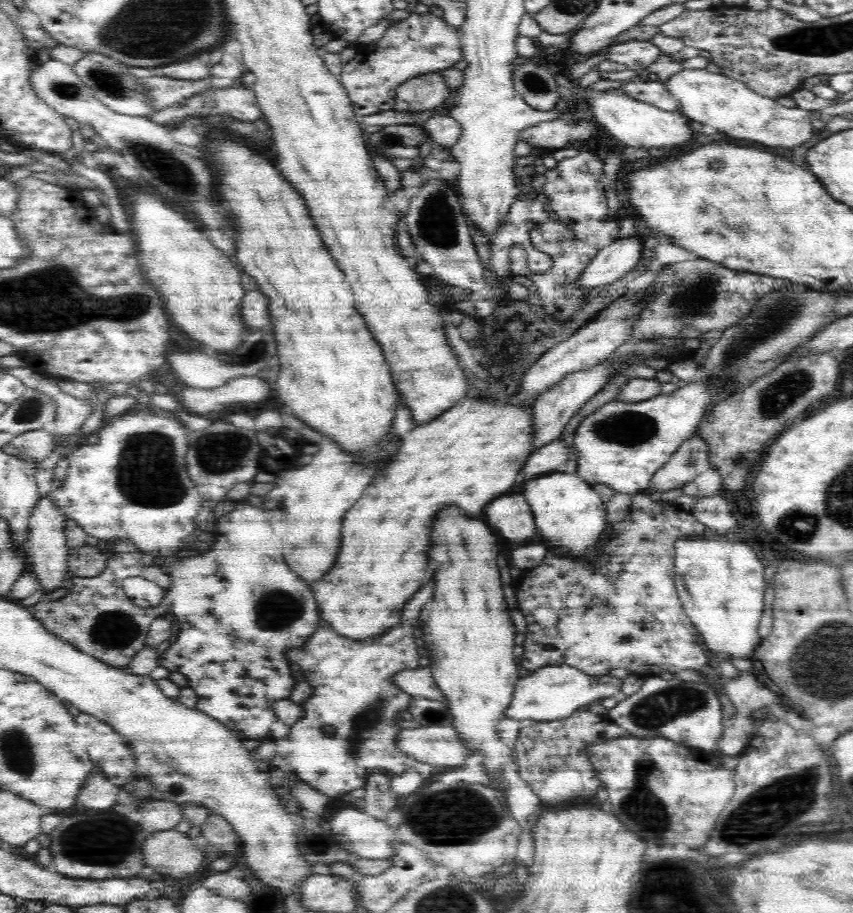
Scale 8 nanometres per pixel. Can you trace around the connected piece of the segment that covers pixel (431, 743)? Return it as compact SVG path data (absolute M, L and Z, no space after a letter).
M435 723L429 727L402 729L396 749L418 762L441 767L460 767L474 753L457 737L451 724Z

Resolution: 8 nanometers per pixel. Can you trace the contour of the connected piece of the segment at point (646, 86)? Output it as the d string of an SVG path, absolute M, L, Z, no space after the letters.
M641 78L636 82L628 83L625 87L620 88L620 91L636 100L653 104L656 108L666 112L681 110L678 100L668 92L665 83L659 78L652 81Z

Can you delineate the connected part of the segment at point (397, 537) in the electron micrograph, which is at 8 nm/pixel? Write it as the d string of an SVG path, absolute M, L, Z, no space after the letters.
M464 400L460 406L444 412L444 416L437 416L407 432L392 462L371 481L364 490L364 496L344 516L340 546L342 552L338 554L334 568L318 584L314 582L314 594L320 604L322 618L330 622L338 634L354 640L364 640L376 634L384 634L388 628L400 622L404 608L402 604L406 604L406 600L412 598L412 594L422 586L420 582L428 568L426 556L430 550L430 524L434 524L436 514L442 508L455 506L461 508L466 516L485 517L484 508L487 504L502 494L508 494L518 481L520 469L532 454L532 412L533 407L524 407L522 403L516 406L504 402L500 406L492 406L492 402L486 400Z

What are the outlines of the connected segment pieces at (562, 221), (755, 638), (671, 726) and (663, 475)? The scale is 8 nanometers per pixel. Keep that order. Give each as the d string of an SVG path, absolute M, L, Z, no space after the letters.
M584 151L574 157L557 162L554 168L548 169L544 174L535 174L529 179L532 182L532 188L540 194L546 194L547 203L545 204L545 210L547 210L550 220L548 224L533 225L531 229L531 241L536 249L546 252L552 257L554 266L545 274L531 272L526 262L526 251L518 244L510 248L511 273L513 276L528 277L534 283L533 286L538 289L535 301L544 308L546 313L553 314L559 320L564 320L569 316L573 318L573 314L588 302L589 292L580 289L580 286L576 285L576 280L582 276L582 272L592 263L593 258L598 252L613 243L621 227L621 217L616 218L608 209L605 191L600 181L603 175L603 166L604 160L600 159L598 155Z
M709 533L708 536L680 539L675 542L675 578L677 593L682 606L694 623L698 634L706 642L709 652L720 660L730 660L732 656L750 658L762 638L758 635L758 626L764 610L764 566L756 552L746 546L741 540L736 540L731 534L718 535Z
M658 675L644 677L639 691L629 697L619 697L614 708L608 709L611 721L620 728L624 728L630 736L636 738L664 738L692 746L702 751L712 752L716 755L719 748L722 725L722 705L714 689L704 682L687 682L674 677L665 680Z
M694 432L690 440L672 454L672 458L658 469L644 493L666 492L692 482L704 469L710 467L707 442Z

